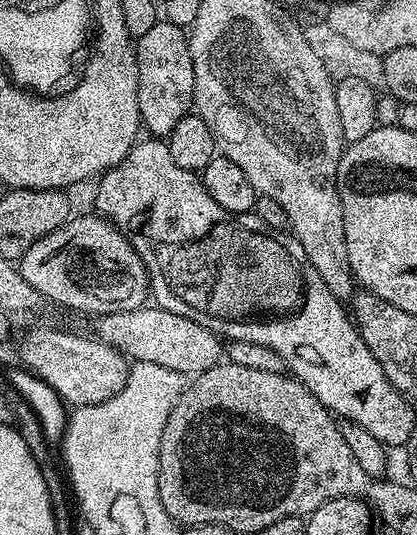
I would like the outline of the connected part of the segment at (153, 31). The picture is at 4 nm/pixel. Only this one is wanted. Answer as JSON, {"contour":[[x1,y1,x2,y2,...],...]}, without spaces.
{"contour":[[159,19,156,27,149,29,136,41,136,56,138,59,138,102,142,125,147,134,158,139,169,138,172,127,180,123,194,107,194,72,192,71,192,51,187,30,181,25,173,25,171,21]]}

